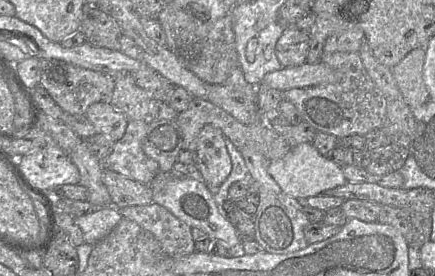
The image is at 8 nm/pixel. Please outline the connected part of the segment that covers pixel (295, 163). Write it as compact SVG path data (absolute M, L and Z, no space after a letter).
M302 143L291 148L282 158L271 161L267 171L282 191L295 199L318 196L325 190L347 183L342 169L322 156L312 143Z

